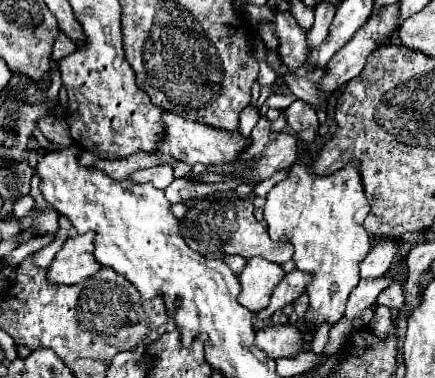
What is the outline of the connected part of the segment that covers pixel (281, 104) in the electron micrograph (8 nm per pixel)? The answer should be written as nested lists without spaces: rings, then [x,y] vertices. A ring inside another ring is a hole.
[[[273,94],[273,96],[269,96],[267,98],[267,106],[269,108],[279,108],[279,110],[285,110],[291,102],[295,100],[295,96],[285,96],[285,94]]]

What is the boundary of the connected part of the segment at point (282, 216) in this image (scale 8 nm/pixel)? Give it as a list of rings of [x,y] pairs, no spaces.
[[[299,152],[299,160],[291,166],[287,178],[275,184],[267,194],[265,222],[273,240],[293,242],[297,270],[313,272],[313,282],[307,286],[311,308],[305,322],[317,328],[321,322],[333,326],[343,316],[347,298],[359,282],[359,262],[367,256],[371,242],[363,228],[369,202],[361,182],[359,160],[351,160],[341,170],[327,176],[315,174],[313,162],[315,156],[311,152]]]

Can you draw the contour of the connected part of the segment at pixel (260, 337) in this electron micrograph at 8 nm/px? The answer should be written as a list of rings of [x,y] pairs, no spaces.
[[[291,324],[267,326],[257,332],[255,344],[257,344],[257,348],[265,350],[267,356],[273,360],[281,358],[281,356],[291,358],[305,350],[305,334]]]

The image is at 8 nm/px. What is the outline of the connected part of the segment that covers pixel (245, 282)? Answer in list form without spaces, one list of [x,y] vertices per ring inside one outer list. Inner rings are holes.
[[[251,258],[239,276],[241,294],[239,302],[251,312],[261,312],[271,300],[271,292],[283,280],[285,270],[263,258]]]

